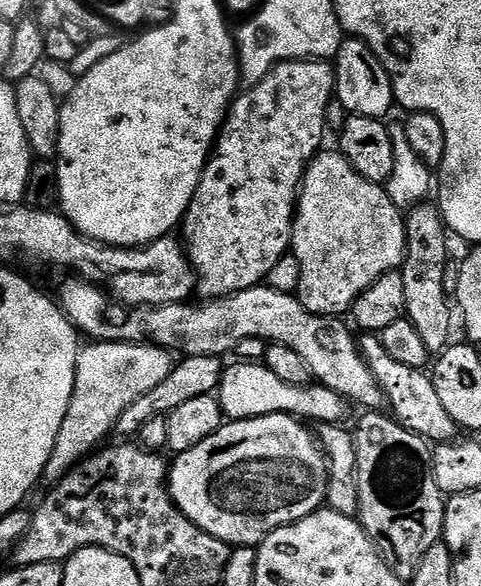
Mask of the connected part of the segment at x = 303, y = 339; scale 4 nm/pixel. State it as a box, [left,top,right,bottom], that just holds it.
[57,277,384,409]

